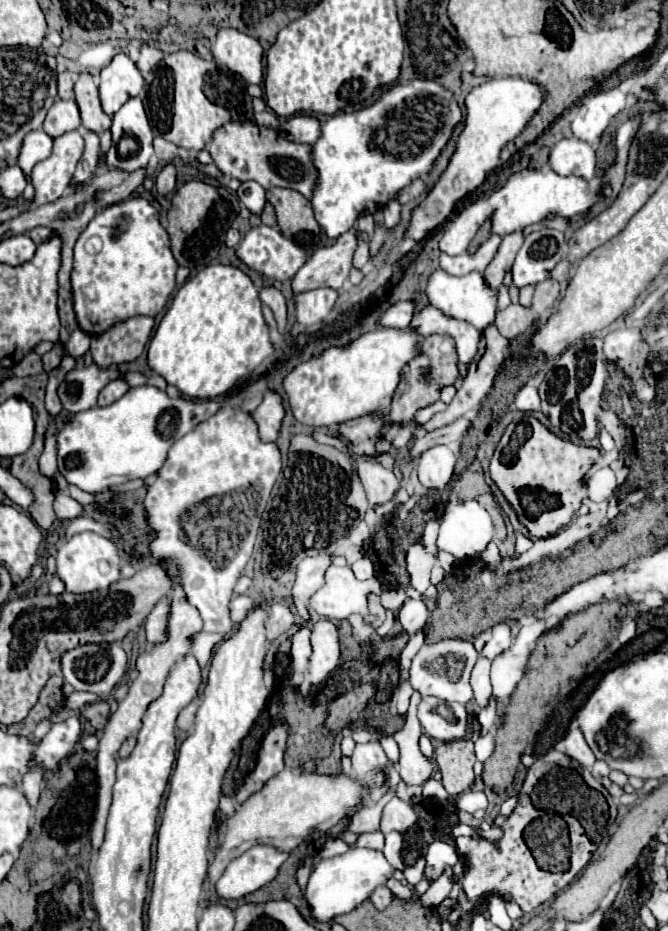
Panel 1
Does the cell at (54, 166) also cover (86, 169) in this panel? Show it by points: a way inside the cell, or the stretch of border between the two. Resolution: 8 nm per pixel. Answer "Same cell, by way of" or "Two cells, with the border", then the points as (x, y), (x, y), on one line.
Two cells, with the border (72, 182), (73, 175), (75, 174), (77, 165), (79, 164), (79, 161), (81, 160), (81, 157), (84, 153), (85, 142), (83, 136)

